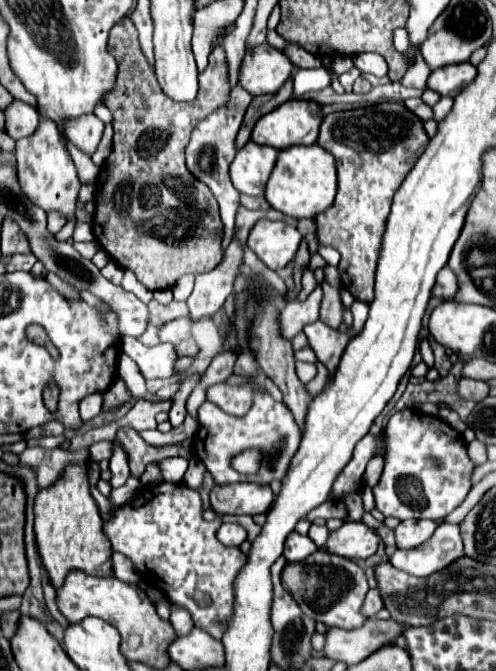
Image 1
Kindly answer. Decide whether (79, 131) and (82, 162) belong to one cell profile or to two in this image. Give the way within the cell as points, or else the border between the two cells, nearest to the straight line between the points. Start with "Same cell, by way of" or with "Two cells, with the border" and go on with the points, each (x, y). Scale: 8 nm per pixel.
Two cells, with the border (67, 141), (73, 142), (73, 144), (76, 147), (78, 147), (78, 149), (80, 149), (80, 151), (86, 152), (86, 155), (89, 155), (91, 157)

